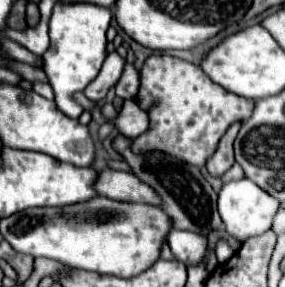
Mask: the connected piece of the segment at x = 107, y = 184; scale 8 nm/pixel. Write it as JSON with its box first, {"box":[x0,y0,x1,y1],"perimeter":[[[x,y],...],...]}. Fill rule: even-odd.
{"box":[94,168,160,206],"perimeter":[[[104,168],[102,172],[98,172],[94,190],[98,196],[106,196],[110,200],[144,202],[144,204],[160,206],[160,198],[154,196],[154,190],[148,184],[142,184],[142,180],[138,180],[130,172],[118,172],[112,168]]]}

